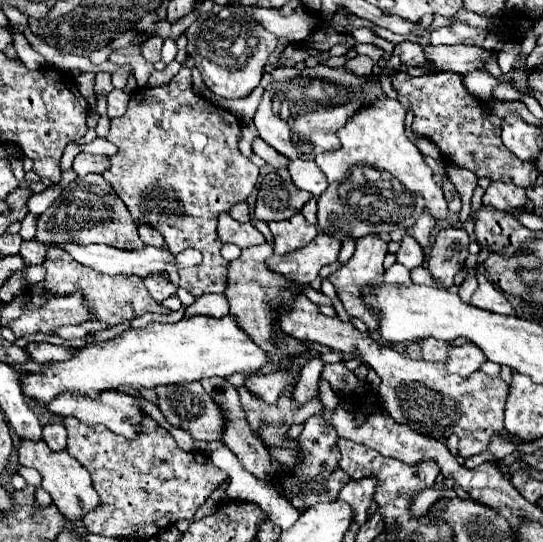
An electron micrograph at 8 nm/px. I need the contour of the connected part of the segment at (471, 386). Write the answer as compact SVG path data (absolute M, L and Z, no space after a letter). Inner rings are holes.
M296 295L292 311L282 311L278 321L280 329L294 339L314 341L330 347L332 351L360 357L382 379L378 387L380 405L396 423L410 425L414 431L434 439L448 439L456 433L460 437L458 451L462 457L472 457L486 451L494 433L518 441L514 435L504 431L504 403L508 397L508 385L500 377L488 377L482 371L474 371L468 377L448 375L448 371L444 371L444 363L428 363L422 359L414 361L390 345L380 345L370 337L370 333L358 331L350 321L322 315L318 305L314 305L306 295Z

